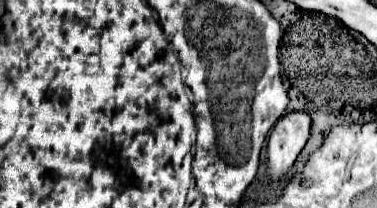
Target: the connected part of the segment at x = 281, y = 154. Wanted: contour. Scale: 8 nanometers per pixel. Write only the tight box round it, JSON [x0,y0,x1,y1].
[268,112,310,184]

